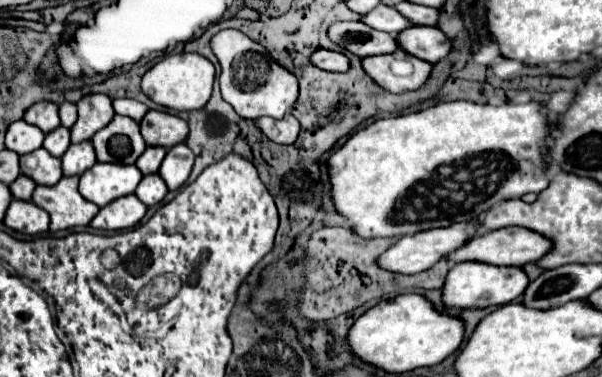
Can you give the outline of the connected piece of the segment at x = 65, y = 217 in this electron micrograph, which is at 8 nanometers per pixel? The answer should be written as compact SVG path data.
M63 177L53 187L37 187L33 203L49 213L49 231L65 231L73 227L87 227L97 215L99 207L89 203L77 191L79 177Z

